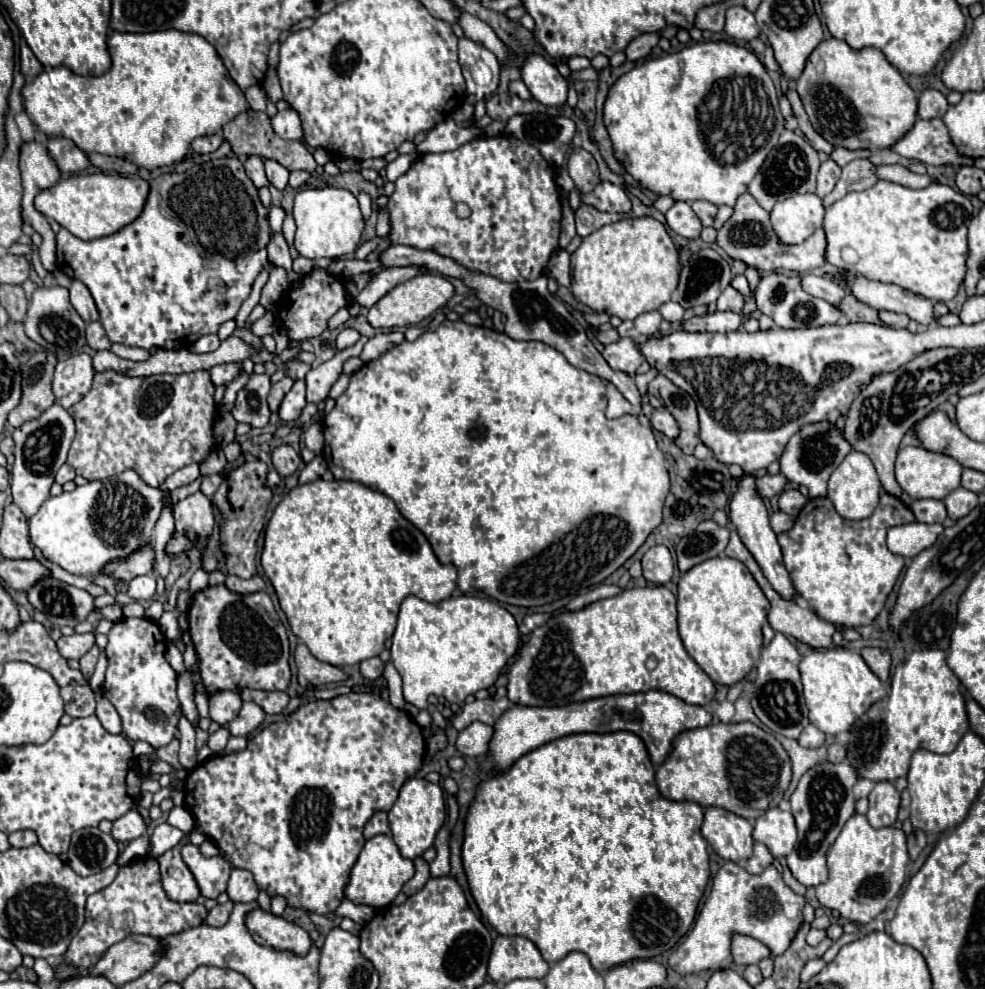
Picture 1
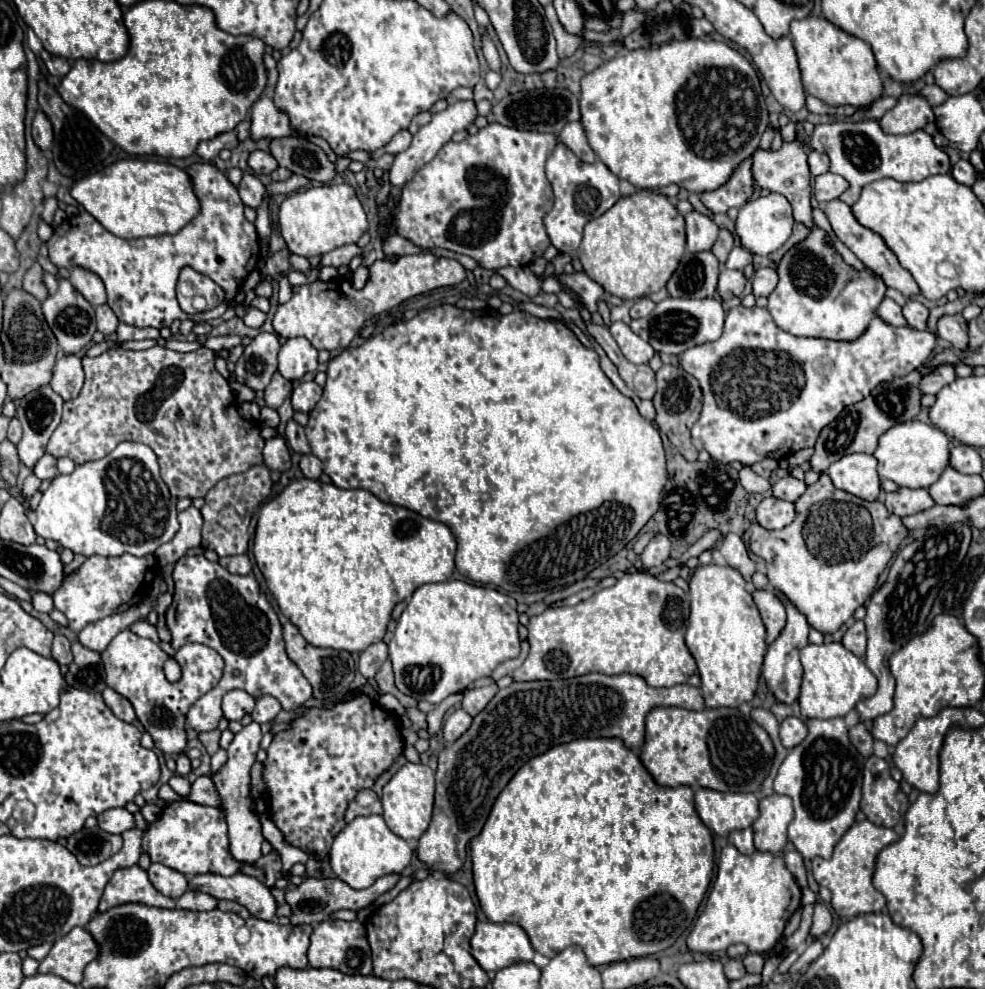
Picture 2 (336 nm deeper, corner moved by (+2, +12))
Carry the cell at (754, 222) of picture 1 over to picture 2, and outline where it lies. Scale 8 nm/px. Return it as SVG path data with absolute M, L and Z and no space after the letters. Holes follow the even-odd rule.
M836 199L836 201L830 201L830 203L824 207L824 211L826 211L828 219L830 219L830 225L832 225L836 237L838 237L844 245L848 245L848 247L852 249L852 253L854 253L866 267L870 267L872 271L876 271L876 273L884 279L884 283L886 283L888 287L898 289L904 297L914 297L914 295L920 293L918 283L916 283L914 277L898 263L898 257L888 249L888 245L884 243L884 239L882 239L878 233L874 233L872 229L860 225L858 219L854 217L850 205L846 205L846 203L842 203L840 199Z

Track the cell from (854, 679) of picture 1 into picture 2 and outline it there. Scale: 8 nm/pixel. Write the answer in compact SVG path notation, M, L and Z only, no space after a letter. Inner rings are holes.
M842 643L806 645L800 651L800 659L804 665L804 681L798 703L804 719L844 717L860 699L872 697L876 693L876 677L870 673L864 661L848 651Z

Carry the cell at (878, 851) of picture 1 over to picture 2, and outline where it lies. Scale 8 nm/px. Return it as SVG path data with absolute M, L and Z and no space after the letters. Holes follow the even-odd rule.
M860 821L854 823L836 843L834 855L830 859L812 859L812 875L818 885L824 885L832 891L832 907L840 917L854 917L858 913L880 913L886 907L884 895L872 885L872 875L880 849L898 839L900 837L894 829L886 829L870 821Z

